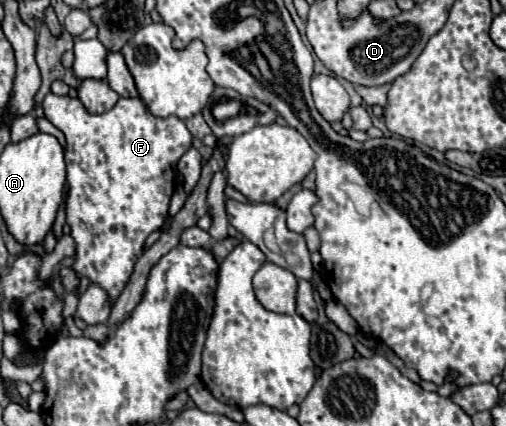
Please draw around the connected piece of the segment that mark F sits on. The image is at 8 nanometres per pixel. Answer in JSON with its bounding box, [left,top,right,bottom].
[43,93,193,301]

